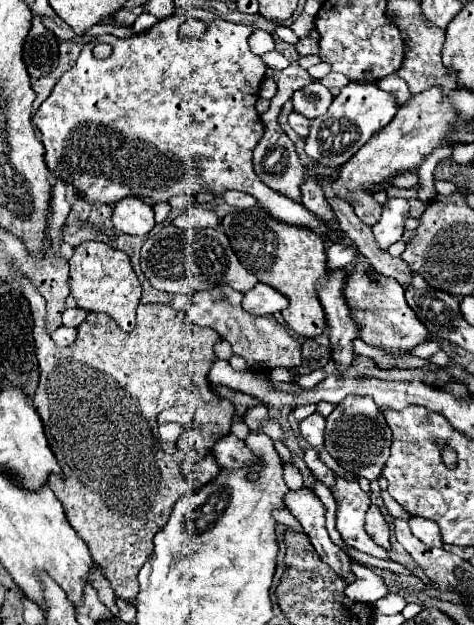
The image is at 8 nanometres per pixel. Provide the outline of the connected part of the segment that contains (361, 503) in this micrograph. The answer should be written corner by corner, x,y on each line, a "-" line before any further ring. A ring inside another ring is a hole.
334,477
336,483
332,487
332,495
336,501
336,529
342,535
344,543
368,555
390,559
388,551
378,547
364,531
364,511
370,507
370,497
360,489
354,477

